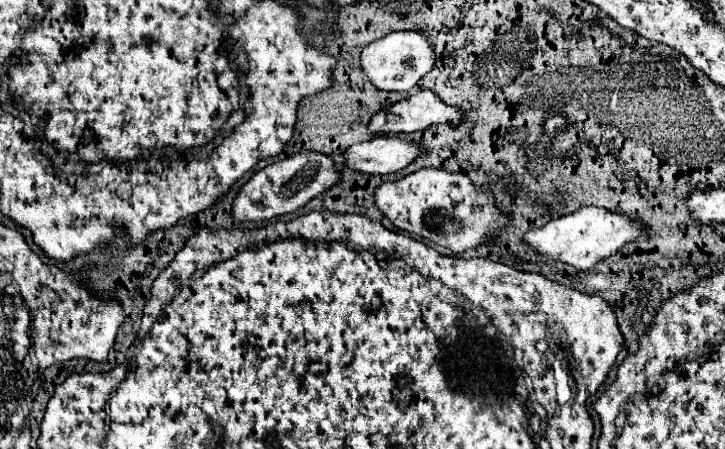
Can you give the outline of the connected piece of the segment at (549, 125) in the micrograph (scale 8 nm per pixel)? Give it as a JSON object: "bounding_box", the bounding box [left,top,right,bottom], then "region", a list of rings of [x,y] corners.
{"bounding_box":[544,115,566,135],"region":[[[550,115],[550,117],[546,119],[544,131],[546,131],[548,135],[554,135],[554,133],[558,133],[560,129],[564,129],[564,123],[566,123],[566,119],[564,119],[562,115]]]}

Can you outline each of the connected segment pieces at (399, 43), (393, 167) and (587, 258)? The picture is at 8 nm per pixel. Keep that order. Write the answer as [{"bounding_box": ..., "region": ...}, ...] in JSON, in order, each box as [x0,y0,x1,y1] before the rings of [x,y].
[{"bounding_box":[360,31,434,91],"region":[[[394,31],[366,45],[360,55],[360,65],[362,65],[362,73],[378,89],[408,91],[420,81],[422,75],[426,75],[434,67],[434,53],[424,35],[416,31]]]},{"bounding_box":[344,137,422,175],"region":[[[374,137],[372,141],[356,143],[346,149],[344,161],[348,169],[366,175],[386,175],[404,169],[412,163],[422,147],[396,137]]]},{"bounding_box":[524,207,640,271],"region":[[[582,207],[566,217],[546,223],[540,229],[530,229],[524,235],[524,245],[536,251],[538,255],[588,271],[594,269],[602,259],[614,255],[624,243],[634,241],[638,237],[640,237],[640,225],[628,221],[624,215],[600,207]]]}]

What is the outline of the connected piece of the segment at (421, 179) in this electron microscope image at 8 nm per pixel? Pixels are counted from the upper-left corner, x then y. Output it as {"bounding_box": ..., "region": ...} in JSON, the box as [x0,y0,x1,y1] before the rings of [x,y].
{"bounding_box":[374,169,508,253],"region":[[[420,169],[398,181],[382,183],[374,191],[374,203],[402,233],[416,233],[452,253],[484,243],[508,223],[508,217],[496,209],[490,191],[478,191],[466,175],[438,169]]]}

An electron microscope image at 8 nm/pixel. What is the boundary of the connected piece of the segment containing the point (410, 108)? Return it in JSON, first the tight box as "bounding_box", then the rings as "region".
{"bounding_box":[368,91,462,135],"region":[[[420,91],[414,97],[398,101],[388,109],[372,115],[368,129],[376,135],[380,133],[414,133],[422,131],[434,123],[454,123],[458,125],[462,111],[444,105],[432,91]]]}

